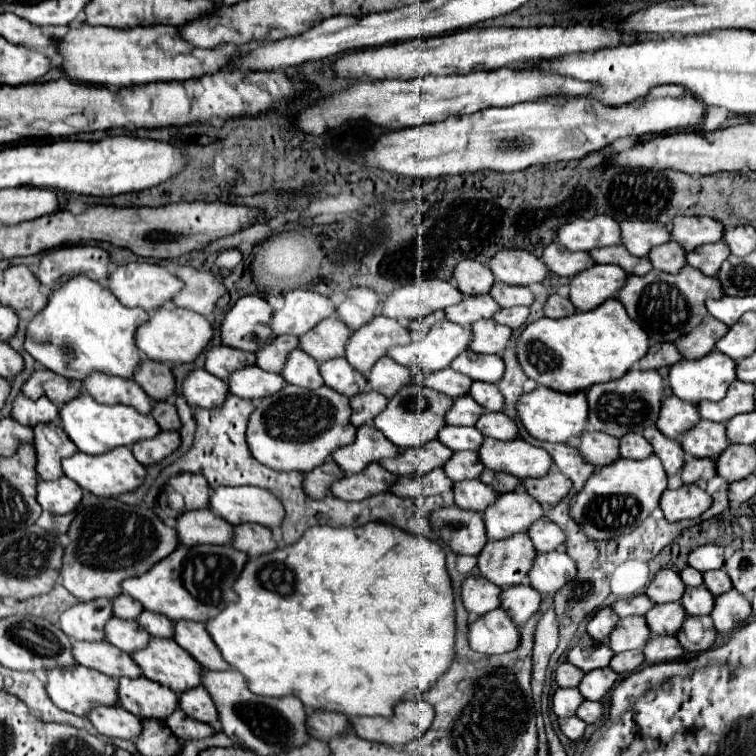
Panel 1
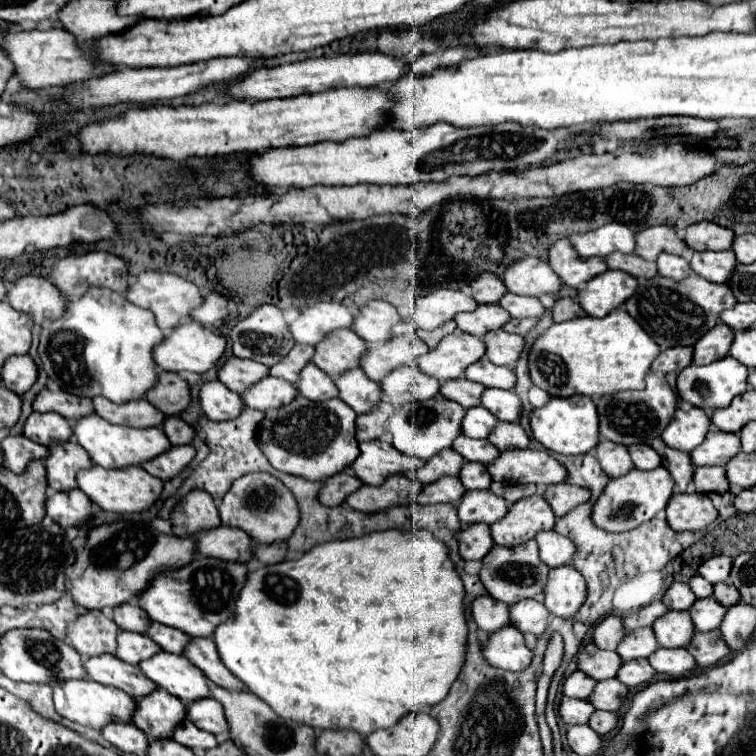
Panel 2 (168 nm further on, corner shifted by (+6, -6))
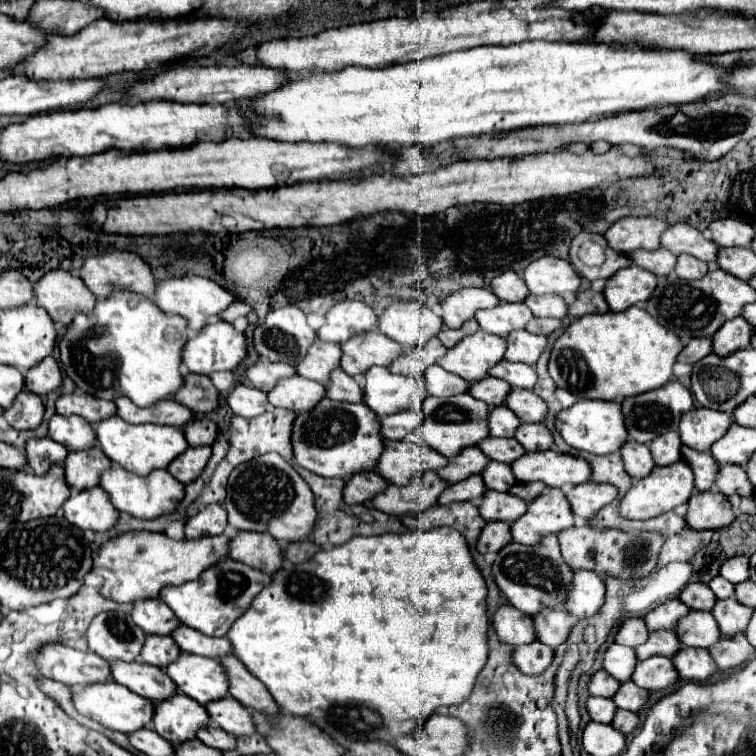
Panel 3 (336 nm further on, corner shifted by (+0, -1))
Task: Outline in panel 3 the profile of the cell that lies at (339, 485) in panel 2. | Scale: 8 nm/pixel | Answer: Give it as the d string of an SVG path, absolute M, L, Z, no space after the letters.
M363 470L349 478L349 482L343 490L343 500L345 500L345 504L363 504L363 502L371 500L375 494L379 494L381 490L385 490L385 486L387 486L387 482L377 472Z

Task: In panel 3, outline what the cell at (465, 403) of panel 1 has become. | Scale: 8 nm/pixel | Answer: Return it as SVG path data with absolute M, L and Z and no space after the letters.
M495 406L489 410L487 424L489 424L491 436L509 438L513 436L513 430L517 430L519 426L519 418L515 418L515 414L507 406Z

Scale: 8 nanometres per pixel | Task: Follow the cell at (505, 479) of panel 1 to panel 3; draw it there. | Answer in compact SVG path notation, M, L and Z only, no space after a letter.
M517 482L515 486L511 486L509 494L525 500L525 502L531 502L533 498L537 498L537 494L541 494L545 488L543 482L529 482L529 484L523 484L523 482Z

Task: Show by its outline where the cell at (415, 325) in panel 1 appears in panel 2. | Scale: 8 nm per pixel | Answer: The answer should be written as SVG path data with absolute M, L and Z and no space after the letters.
M449 321L449 323L445 323L443 327L439 327L439 329L435 329L435 331L425 331L425 329L417 329L417 335L431 347L431 349L435 349L437 345L439 345L439 341L445 337L445 335L449 335L449 333L453 333L457 329L457 323L455 321Z

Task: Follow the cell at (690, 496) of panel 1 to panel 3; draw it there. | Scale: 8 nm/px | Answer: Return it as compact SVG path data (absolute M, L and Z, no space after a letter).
M699 492L687 502L685 522L693 530L717 530L729 526L735 520L733 508L721 492Z

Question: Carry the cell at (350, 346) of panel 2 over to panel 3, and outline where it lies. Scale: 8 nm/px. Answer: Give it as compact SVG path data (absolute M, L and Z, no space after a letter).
M369 330L363 334L351 336L347 342L341 344L341 362L339 366L349 374L357 376L363 374L369 366L389 366L397 354L403 352L401 344L393 342L379 330Z

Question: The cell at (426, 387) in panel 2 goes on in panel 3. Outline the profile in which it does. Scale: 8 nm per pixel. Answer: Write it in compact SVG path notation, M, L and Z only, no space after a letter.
M433 364L425 370L425 386L429 396L453 396L453 394L467 392L469 382Z

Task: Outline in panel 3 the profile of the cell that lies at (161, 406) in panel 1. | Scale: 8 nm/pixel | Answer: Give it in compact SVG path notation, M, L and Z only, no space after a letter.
M193 418L183 426L189 446L211 446L217 436L217 426L209 418Z

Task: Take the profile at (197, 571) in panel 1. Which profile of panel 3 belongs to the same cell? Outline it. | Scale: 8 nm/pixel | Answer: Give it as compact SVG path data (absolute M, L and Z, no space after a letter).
M223 558L217 564L201 572L193 582L181 586L165 586L159 598L173 610L177 620L189 628L195 628L207 636L225 636L237 616L241 616L251 600L263 590L263 572L241 564L231 558Z

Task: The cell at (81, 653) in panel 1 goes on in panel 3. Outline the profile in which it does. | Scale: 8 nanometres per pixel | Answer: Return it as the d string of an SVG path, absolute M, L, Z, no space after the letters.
M111 660L111 678L135 694L149 698L151 702L161 702L173 694L177 694L177 686L173 686L173 680L165 674L165 670L141 664L141 662L123 662L123 660Z

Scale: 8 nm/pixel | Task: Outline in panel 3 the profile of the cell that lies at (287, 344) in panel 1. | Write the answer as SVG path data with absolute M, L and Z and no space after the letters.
M315 340L309 346L307 356L295 366L295 370L299 376L323 384L329 378L329 370L333 370L333 366L339 366L339 358L341 358L339 344Z

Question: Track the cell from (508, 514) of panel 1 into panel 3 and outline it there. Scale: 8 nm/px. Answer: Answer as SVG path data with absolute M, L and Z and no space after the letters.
M545 488L533 502L527 504L527 512L511 524L513 542L533 546L545 534L557 534L573 526L573 512L565 494L559 488Z

